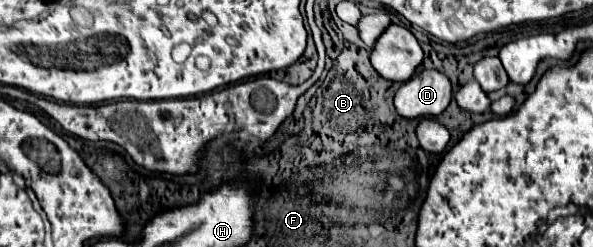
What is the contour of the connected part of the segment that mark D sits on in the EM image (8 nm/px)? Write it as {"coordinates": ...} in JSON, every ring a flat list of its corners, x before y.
{"coordinates":[[423,70,395,92,395,110,405,118,439,116,451,98,451,80,439,70]]}

